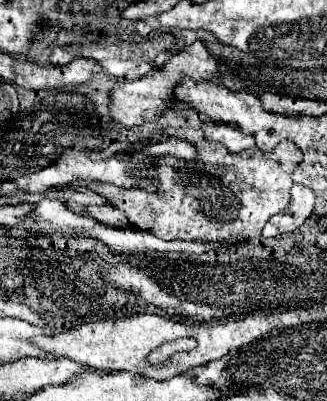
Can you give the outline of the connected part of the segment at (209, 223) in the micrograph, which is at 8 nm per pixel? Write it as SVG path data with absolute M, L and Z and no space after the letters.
M164 127L164 129L156 129L146 139L140 139L140 141L128 145L126 149L120 149L118 153L122 153L126 157L126 153L132 153L132 149L136 149L136 145L140 145L140 143L160 143L166 137L178 137L178 139L190 141L196 147L200 159L192 161L192 167L182 167L182 163L174 155L162 157L160 159L162 163L158 163L158 167L154 167L154 173L152 173L158 181L158 189L154 193L148 193L146 189L140 189L140 187L122 189L122 187L100 185L100 183L90 183L88 185L96 193L104 195L104 199L108 199L108 203L112 207L124 211L132 227L136 227L140 231L148 231L148 233L156 235L158 239L166 239L166 241L172 241L172 239L200 241L200 237L204 237L204 241L224 241L224 237L258 239L260 233L262 233L262 225L272 215L276 215L276 213L280 213L288 207L290 187L294 183L292 173L294 173L296 165L302 163L300 149L296 149L296 145L292 145L290 141L280 143L276 147L276 151L272 151L272 153L262 153L258 147L250 147L248 151L244 150L239 153L230 153L221 143L204 139L202 129L196 129L196 127Z

